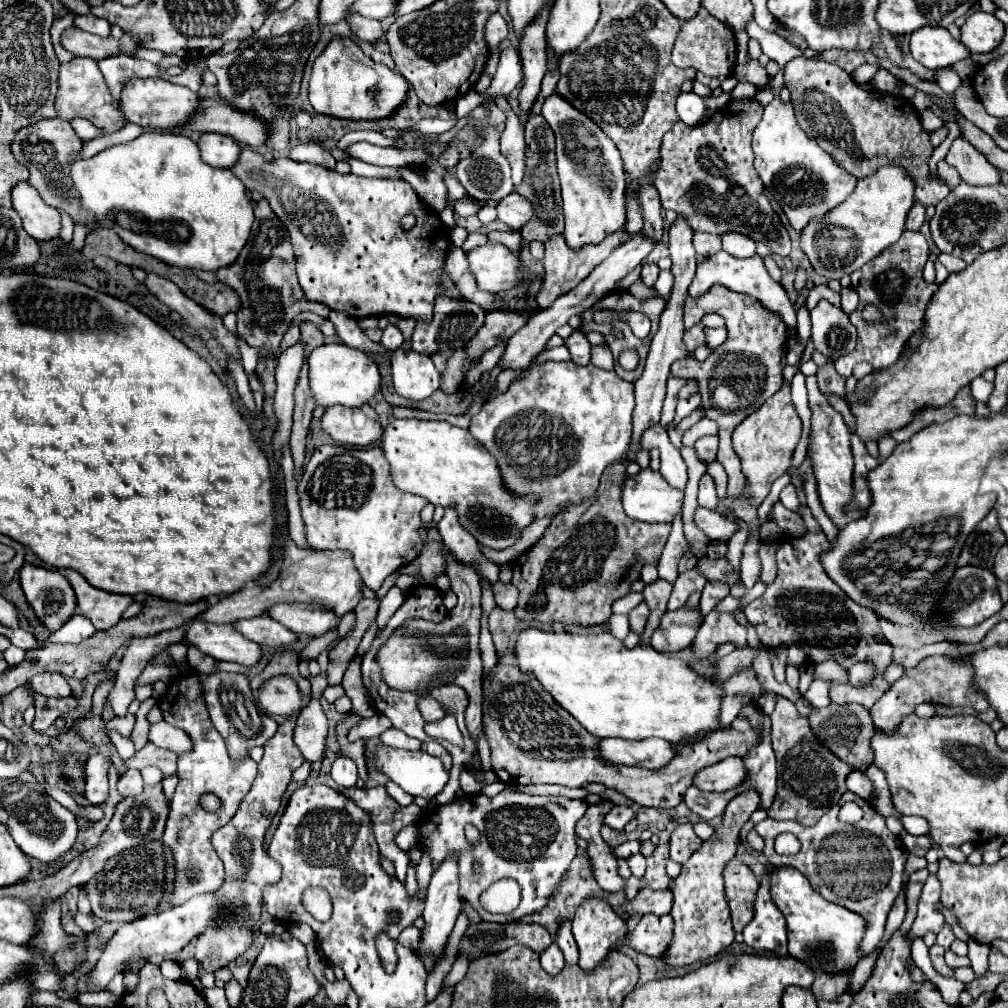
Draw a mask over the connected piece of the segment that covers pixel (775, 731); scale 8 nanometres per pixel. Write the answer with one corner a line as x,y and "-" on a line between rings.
776,696
776,708
772,712
772,746
778,758
778,794
774,798
768,816
778,820
794,820
802,826
814,826
832,804
838,804
840,796
846,792
844,778
852,768
842,760
836,760
828,748
820,746
812,736
808,718
798,716
796,706
784,698

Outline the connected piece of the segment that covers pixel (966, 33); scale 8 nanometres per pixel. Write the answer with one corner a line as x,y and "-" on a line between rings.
974,12
966,24
960,28
962,44
970,48
972,54
992,52
1004,38
1004,24
986,12

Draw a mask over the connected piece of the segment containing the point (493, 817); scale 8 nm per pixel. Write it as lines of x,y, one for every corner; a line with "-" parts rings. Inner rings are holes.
502,790
494,798
486,798
482,794
464,796
464,800
456,798
454,802
442,806
442,808
436,808
434,812
430,812
418,820
420,844
430,852
434,864
440,864
440,860
444,860
444,856
448,856
448,852
458,850
460,852
460,898
466,900
480,914
482,920
514,922
526,914
532,914
532,912
544,908
548,896
556,890
560,878
568,872
570,862
576,856
574,824
586,814
586,810
588,810
586,800
570,800
570,798
562,798
562,796
528,796
528,794
516,794
510,790
-
468,822
472,822
480,830
480,844
478,846
470,846
466,842
464,824
468,824
-
474,860
478,860
482,864
480,874
472,874
472,862
-
506,876
518,880
518,884
522,888
522,900
520,900
518,908
512,910
510,914
490,914
490,912
482,910
482,906
478,902
480,892
484,892
492,882
506,878

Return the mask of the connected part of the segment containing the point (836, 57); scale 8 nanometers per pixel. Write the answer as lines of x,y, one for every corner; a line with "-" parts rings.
828,50
828,52
822,52
818,58
838,64
848,74
854,68
858,68
860,64
878,64
878,58
872,52
836,52
836,50

